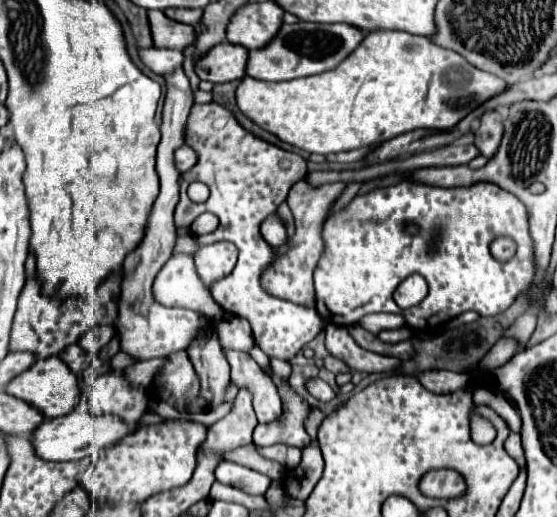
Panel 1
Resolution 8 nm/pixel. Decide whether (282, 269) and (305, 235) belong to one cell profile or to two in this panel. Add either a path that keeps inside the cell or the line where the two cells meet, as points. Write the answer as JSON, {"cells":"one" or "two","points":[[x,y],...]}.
{"cells":"one","points":[[291,270],[307,247]]}

